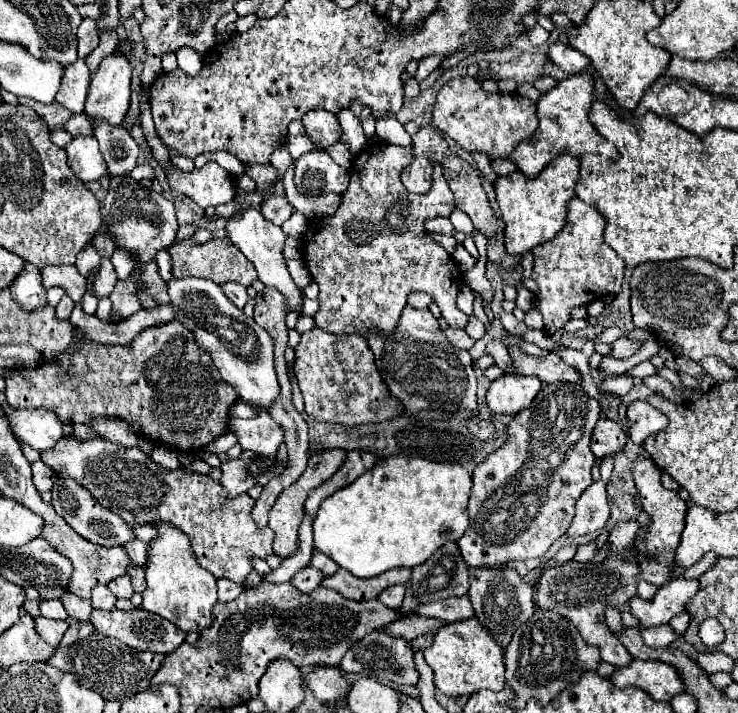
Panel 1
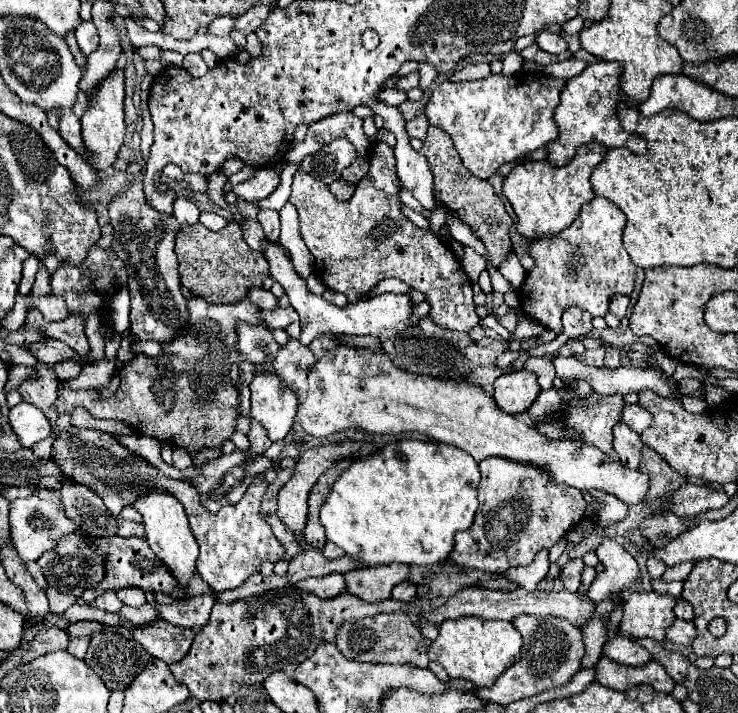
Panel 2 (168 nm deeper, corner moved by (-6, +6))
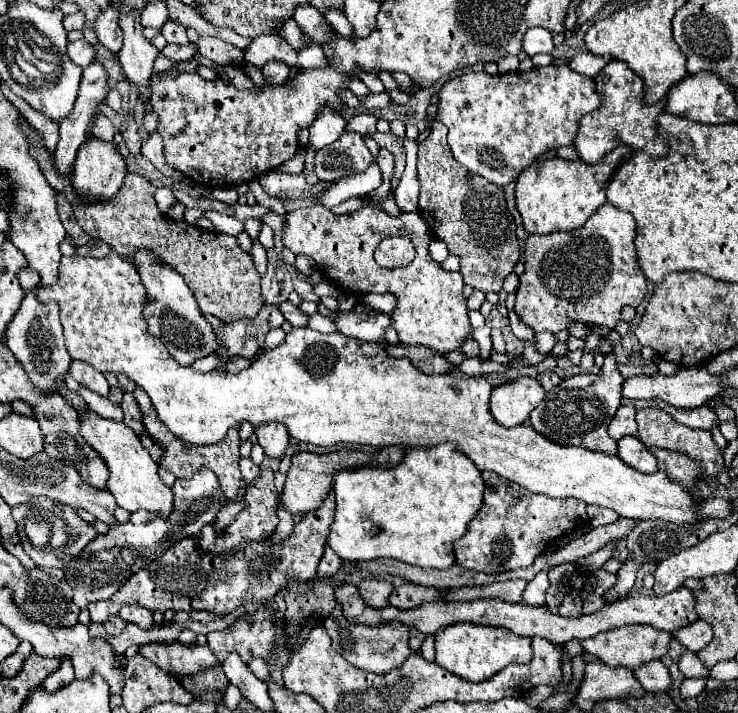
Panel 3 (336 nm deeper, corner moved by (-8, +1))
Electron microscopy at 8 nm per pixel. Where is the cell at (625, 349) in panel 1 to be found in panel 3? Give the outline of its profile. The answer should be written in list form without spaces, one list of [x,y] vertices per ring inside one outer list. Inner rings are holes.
[[[608,351],[608,353],[604,353],[604,365],[602,365],[600,375],[592,377],[592,383],[588,387],[578,387],[576,377],[560,381],[538,403],[538,407],[530,415],[530,425],[540,435],[544,435],[546,439],[550,439],[554,443],[586,447],[586,449],[594,449],[594,451],[604,451],[608,455],[616,455],[618,445],[612,441],[612,437],[606,433],[606,429],[608,429],[608,423],[612,421],[616,409],[622,405],[622,383],[624,383],[624,377],[616,369],[616,355],[614,355],[614,351]]]

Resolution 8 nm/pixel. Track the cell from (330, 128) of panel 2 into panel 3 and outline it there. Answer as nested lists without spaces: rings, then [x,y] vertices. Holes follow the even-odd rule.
[[[360,113],[348,121],[346,129],[356,131],[360,135],[374,135],[376,133],[376,121],[378,121],[378,117],[374,113]]]

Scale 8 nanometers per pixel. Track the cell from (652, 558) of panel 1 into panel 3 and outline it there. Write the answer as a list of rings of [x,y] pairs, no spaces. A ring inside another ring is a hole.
[[[648,661],[646,665],[642,665],[642,669],[636,669],[634,675],[648,693],[660,693],[672,689],[670,671],[662,665],[662,661]]]

